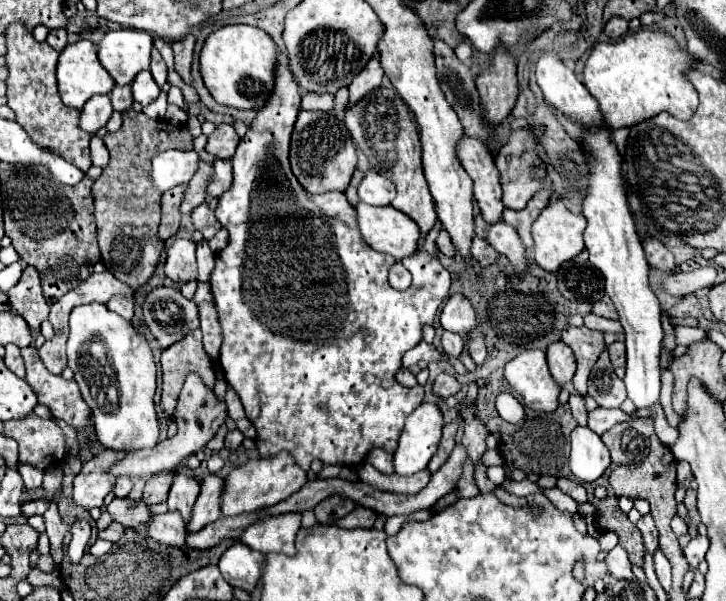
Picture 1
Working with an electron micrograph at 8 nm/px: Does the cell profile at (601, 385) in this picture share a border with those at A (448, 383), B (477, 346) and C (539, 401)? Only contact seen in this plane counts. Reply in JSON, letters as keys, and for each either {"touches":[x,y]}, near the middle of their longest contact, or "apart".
{"A":"apart","B":"apart","C":"apart"}

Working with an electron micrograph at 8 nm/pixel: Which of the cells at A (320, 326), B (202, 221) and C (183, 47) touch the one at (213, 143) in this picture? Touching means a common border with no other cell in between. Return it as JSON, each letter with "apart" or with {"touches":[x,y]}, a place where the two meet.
{"A":{"touches":[235,149]},"B":"apart","C":"apart"}

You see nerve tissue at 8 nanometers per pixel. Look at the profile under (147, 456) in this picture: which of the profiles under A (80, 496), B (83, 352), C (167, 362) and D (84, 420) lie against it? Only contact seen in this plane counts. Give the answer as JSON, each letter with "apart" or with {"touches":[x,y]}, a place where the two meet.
{"A":{"touches":[111,465]},"B":{"touches":[141,449]},"C":{"touches":[182,386]},"D":"apart"}

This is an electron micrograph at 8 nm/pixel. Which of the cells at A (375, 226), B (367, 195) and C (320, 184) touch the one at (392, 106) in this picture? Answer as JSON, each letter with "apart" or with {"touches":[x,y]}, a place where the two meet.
{"A":{"touches":[409,218]},"B":{"touches":[393,184]},"C":{"touches":[349,133]}}

